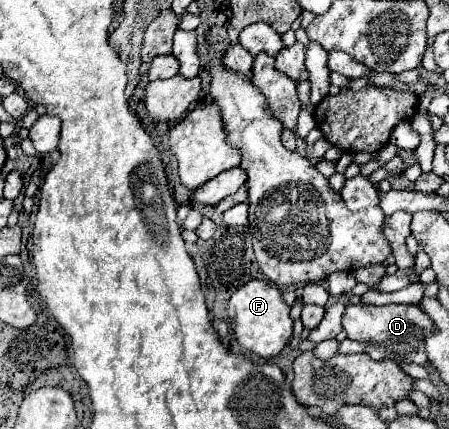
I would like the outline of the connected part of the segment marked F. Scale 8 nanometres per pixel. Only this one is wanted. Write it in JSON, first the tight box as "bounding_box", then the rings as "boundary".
{"bounding_box":[227,279,293,359],"boundary":[[[265,279],[249,281],[241,289],[237,289],[227,303],[227,317],[241,351],[257,355],[257,357],[265,357],[265,359],[279,355],[283,347],[289,343],[289,337],[293,333],[289,311],[291,309],[283,301],[279,289]]]}

